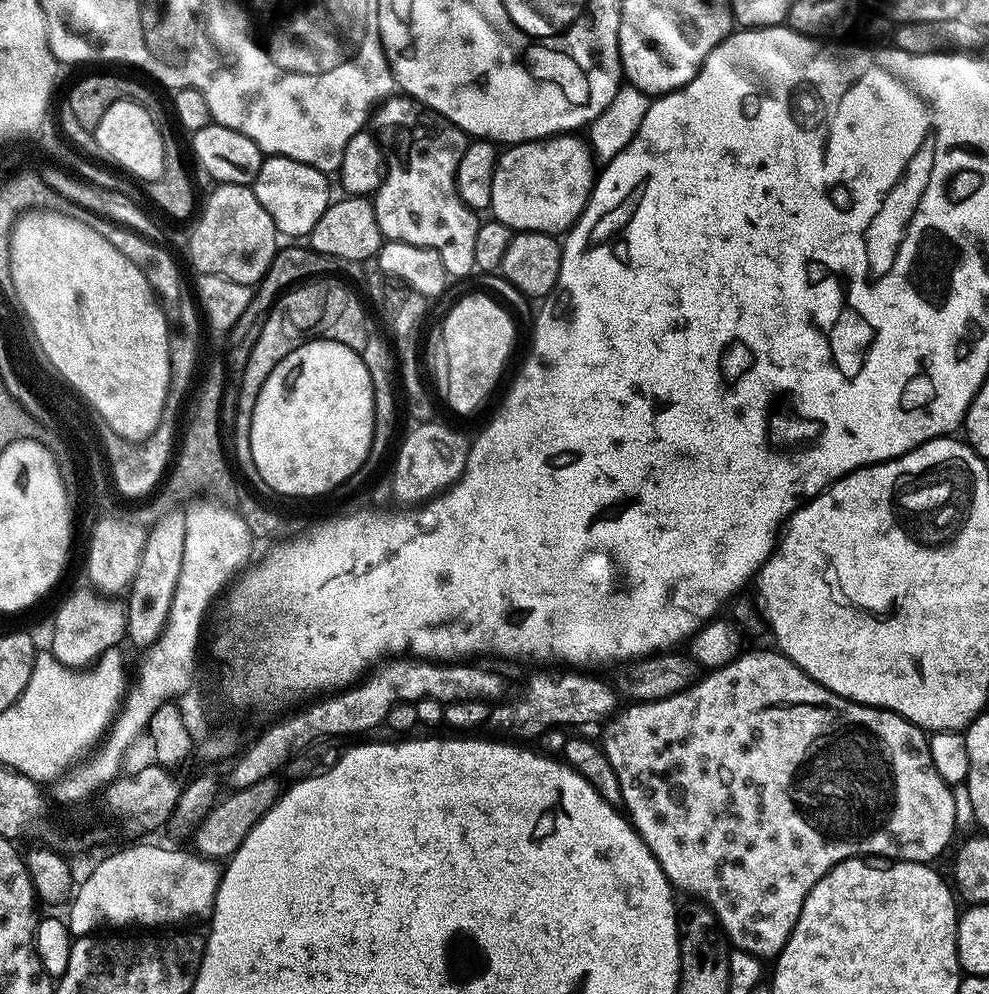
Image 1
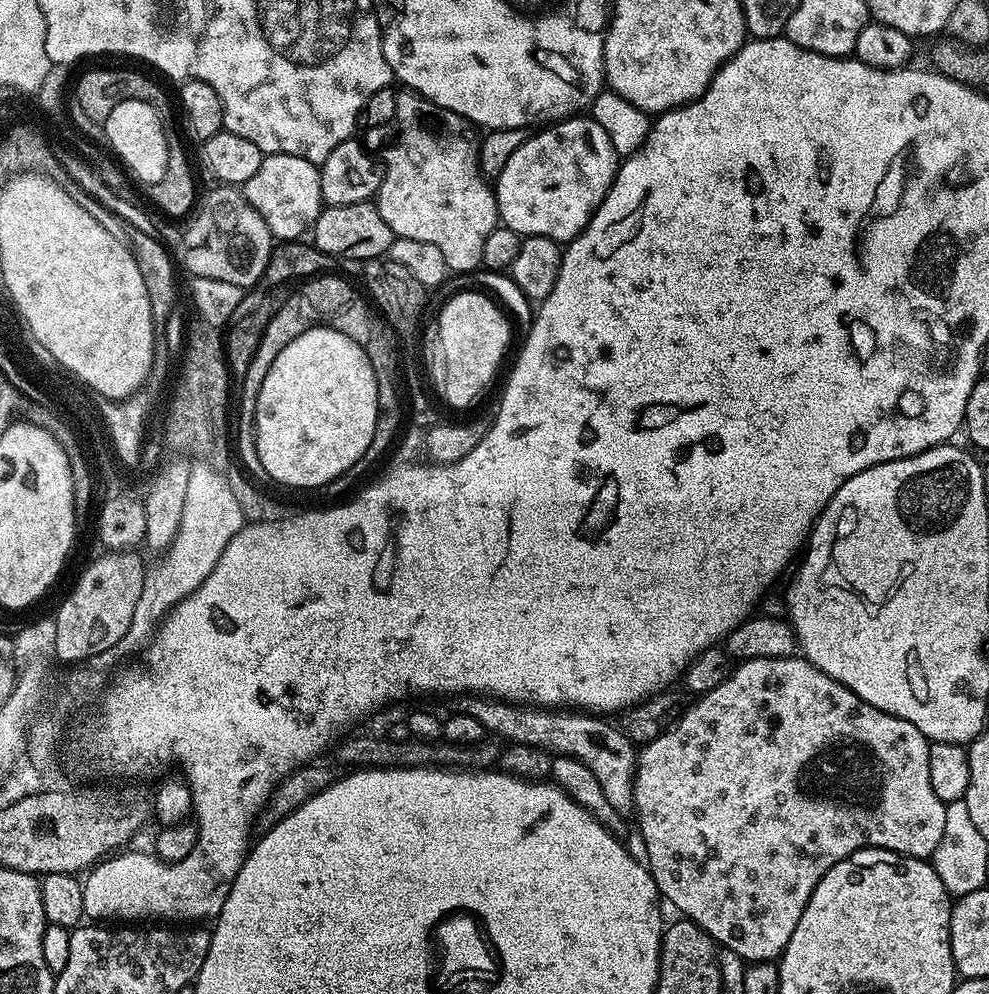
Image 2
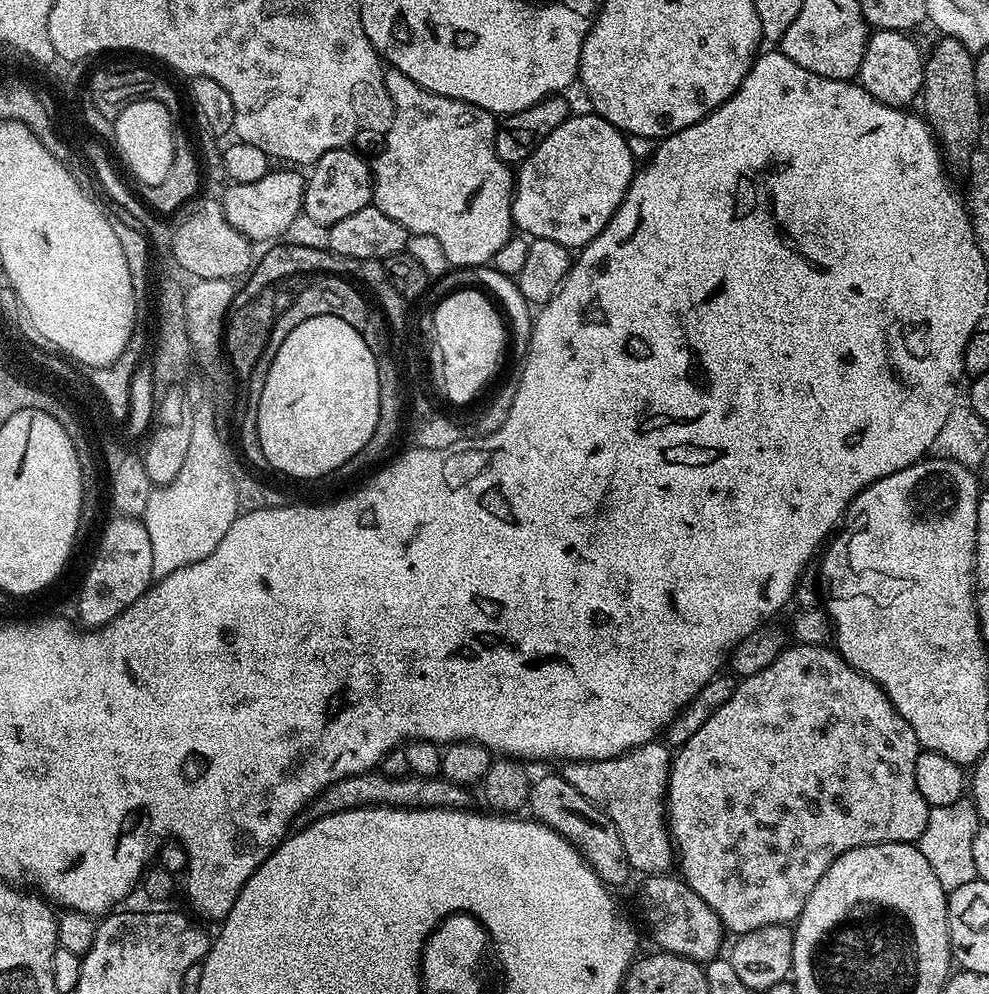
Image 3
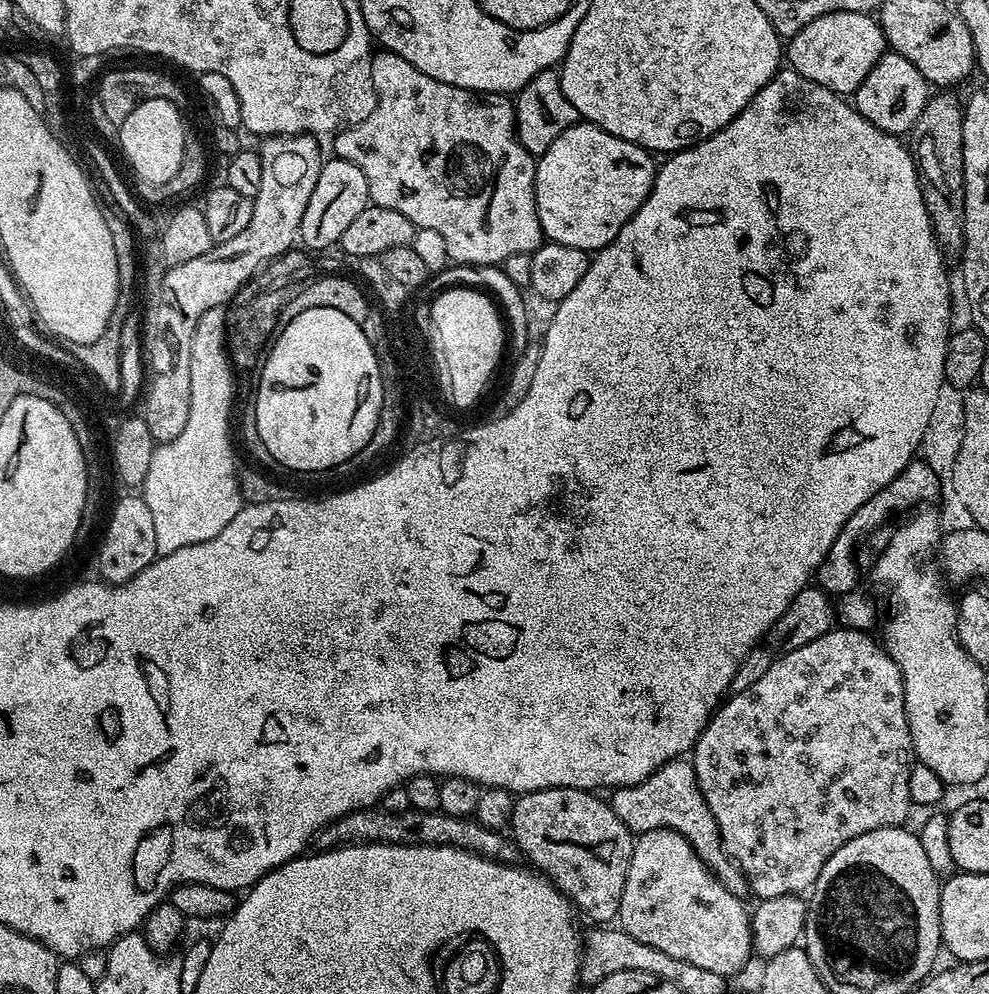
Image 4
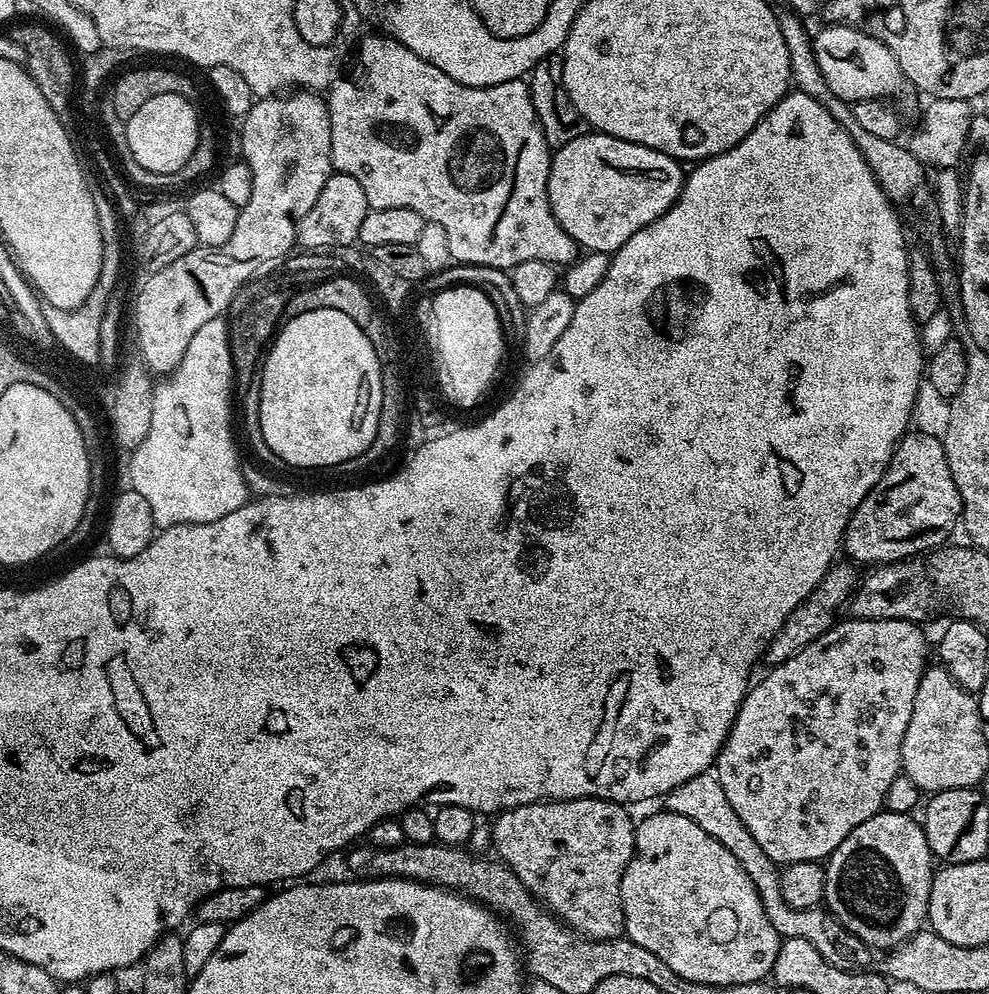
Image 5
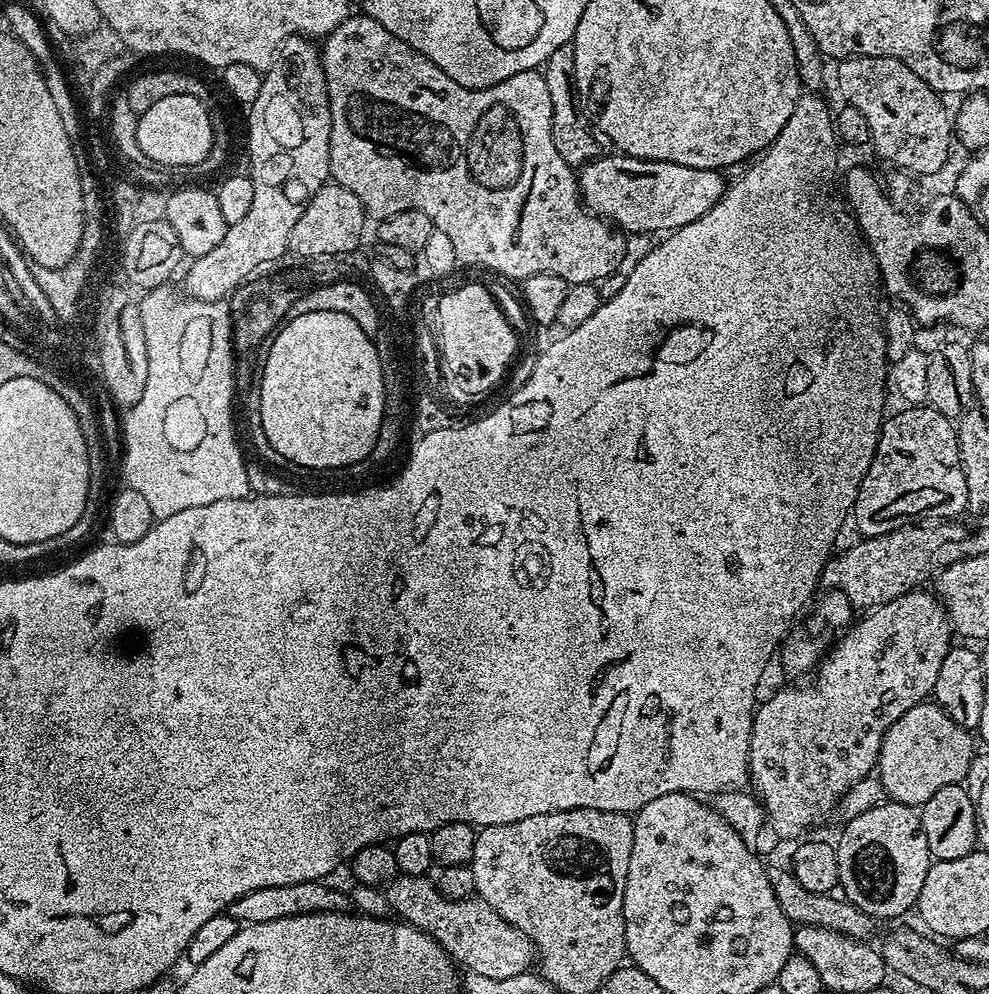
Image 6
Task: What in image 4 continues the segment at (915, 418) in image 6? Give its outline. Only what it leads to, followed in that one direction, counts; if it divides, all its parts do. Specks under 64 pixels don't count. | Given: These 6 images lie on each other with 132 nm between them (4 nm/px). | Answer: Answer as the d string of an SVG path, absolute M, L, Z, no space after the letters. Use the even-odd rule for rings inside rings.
M913 462L906 466L906 470L902 470L902 474L898 474L898 478L894 478L894 482L890 482L890 486L886 486L881 492L874 494L874 498L870 498L870 502L858 506L858 510L849 518L846 526L842 526L834 546L830 546L828 557L816 567L814 580L818 587L833 598L839 598L847 592L857 591L856 579L860 576L860 568L856 565L856 547L859 546L860 539L870 535L875 528L882 527L884 520L890 519L895 512L905 511L904 513L907 513L917 506L931 505L928 503L940 492L940 482L942 482L941 477L930 465Z

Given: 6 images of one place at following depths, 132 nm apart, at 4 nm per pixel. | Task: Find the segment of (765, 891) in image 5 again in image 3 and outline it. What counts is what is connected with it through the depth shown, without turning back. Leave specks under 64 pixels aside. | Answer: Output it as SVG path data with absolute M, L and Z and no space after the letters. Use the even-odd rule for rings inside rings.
M664 742L643 744L623 752L621 756L605 760L570 760L561 763L558 775L582 798L586 798L599 812L605 812L618 830L618 838L622 838L622 850L626 850L629 869L633 873L644 872L645 877L662 876L671 873L674 868L674 841L670 835L666 819L666 797L668 795L668 775L672 769L673 753Z

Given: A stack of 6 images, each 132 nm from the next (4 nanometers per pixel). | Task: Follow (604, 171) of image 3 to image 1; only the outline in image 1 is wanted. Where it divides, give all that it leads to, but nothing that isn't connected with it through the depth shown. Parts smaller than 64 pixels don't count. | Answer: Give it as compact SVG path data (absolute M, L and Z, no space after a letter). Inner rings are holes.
M576 134L513 144L499 153L492 170L491 215L517 232L544 232L559 237L584 213L594 183L591 148Z

